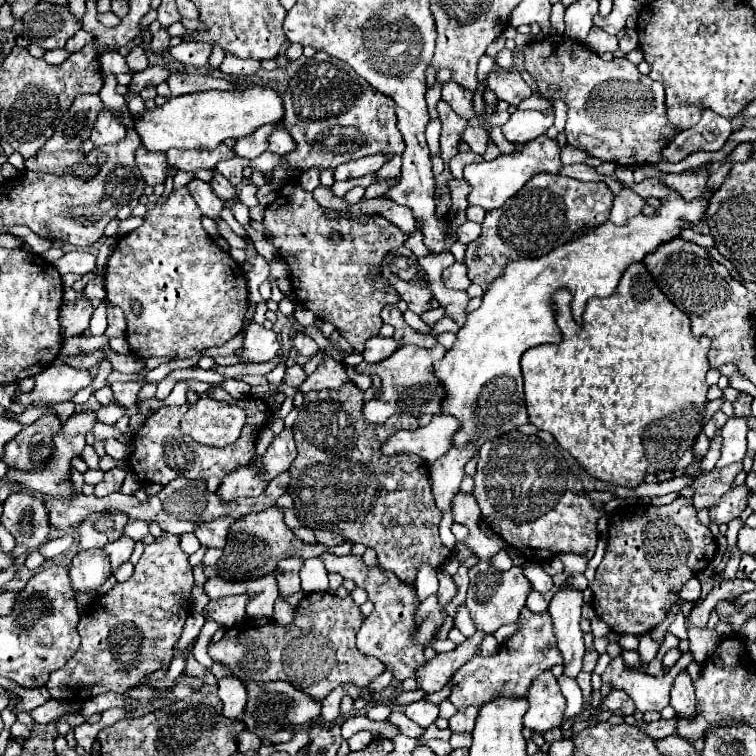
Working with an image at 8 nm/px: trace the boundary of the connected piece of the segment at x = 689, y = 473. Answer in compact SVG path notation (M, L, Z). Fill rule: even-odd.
M694 459L686 471L682 473L684 477L690 477L690 489L694 491L694 507L704 509L712 507L720 501L722 495L731 488L731 485L742 470L742 464L734 464L724 469L713 469L712 471L702 471L700 469L700 459Z

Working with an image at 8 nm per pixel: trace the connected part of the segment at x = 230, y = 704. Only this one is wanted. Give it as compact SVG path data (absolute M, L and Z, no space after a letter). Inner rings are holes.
M224 677L218 681L218 695L224 703L224 715L240 719L246 703L246 689L236 677Z

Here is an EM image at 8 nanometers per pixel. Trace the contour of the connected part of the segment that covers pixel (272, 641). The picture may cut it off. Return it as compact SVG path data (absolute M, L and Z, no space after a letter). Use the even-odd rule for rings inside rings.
M308 593L296 607L292 627L278 627L272 619L246 619L244 625L230 627L220 641L210 641L208 655L214 661L228 665L238 679L282 679L292 683L294 687L300 687L300 691L308 691L308 695L314 695L314 699L324 699L338 685L354 683L358 687L366 687L370 681L384 673L384 663L380 659L364 655L356 647L356 631L360 629L362 621L364 615L360 607L352 601L352 597L340 599L332 593Z

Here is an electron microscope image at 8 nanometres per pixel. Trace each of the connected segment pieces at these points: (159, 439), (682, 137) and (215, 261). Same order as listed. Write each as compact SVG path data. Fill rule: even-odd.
M220 387L210 389L207 395L216 400L225 401L232 405L242 407L246 411L246 427L240 435L240 439L224 449L216 449L216 447L204 447L198 445L194 439L188 439L188 435L184 435L180 431L180 419L186 411L186 405L170 405L170 407L162 407L156 413L148 415L142 429L136 433L136 437L132 439L132 453L128 457L128 467L136 473L140 483L158 483L158 485L166 485L176 477L186 477L186 479L204 479L206 487L210 493L216 493L222 479L234 471L236 467L248 465L254 455L256 455L256 439L260 435L260 431L264 429L264 425L268 423L270 415L268 413L268 405L262 399L256 397L246 397L246 399L234 399L230 397L224 389Z
M706 111L702 113L700 123L688 131L678 131L678 135L662 149L662 159L678 163L690 151L718 151L732 133L730 121Z
M188 187L174 189L166 203L156 205L144 215L144 225L120 237L108 259L104 273L106 297L126 313L126 341L130 345L130 353L138 359L194 357L208 347L230 341L242 329L244 315L248 311L244 271L226 251L212 243L200 219L202 211L192 199ZM132 301L140 303L140 315L132 313Z

